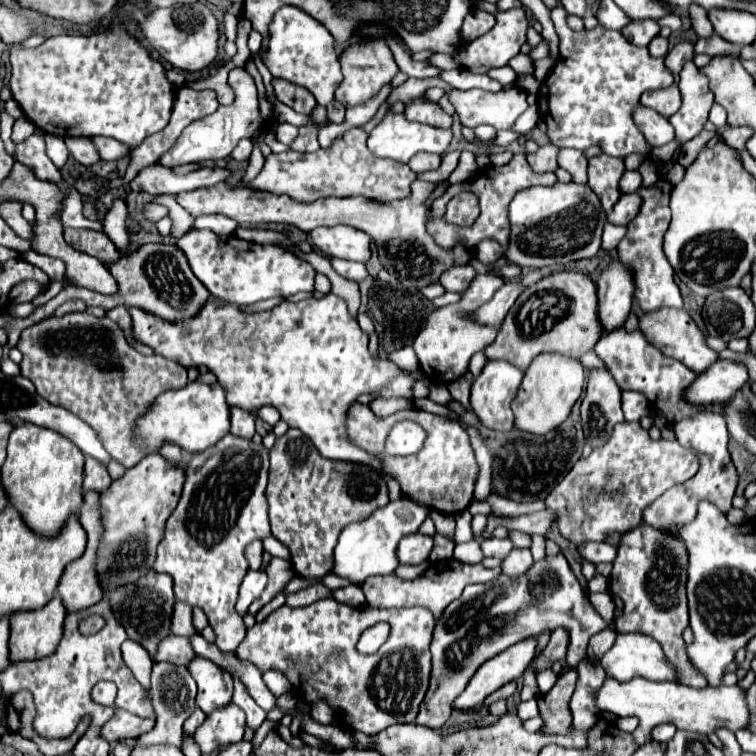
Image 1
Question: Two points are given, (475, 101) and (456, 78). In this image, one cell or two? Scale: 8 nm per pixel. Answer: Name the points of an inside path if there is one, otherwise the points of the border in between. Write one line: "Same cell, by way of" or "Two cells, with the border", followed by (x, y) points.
Two cells, with the border (455, 90), (480, 90), (497, 93), (502, 89)

